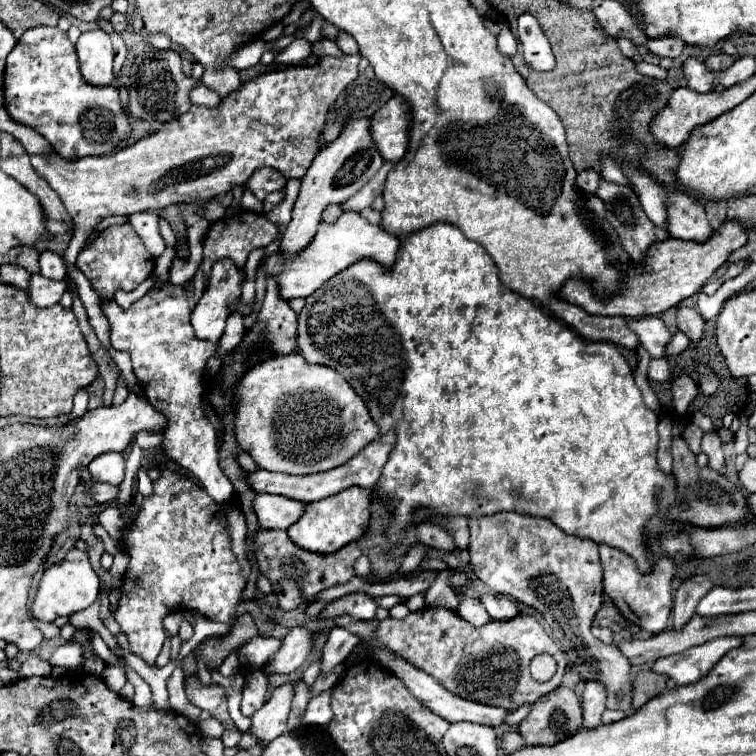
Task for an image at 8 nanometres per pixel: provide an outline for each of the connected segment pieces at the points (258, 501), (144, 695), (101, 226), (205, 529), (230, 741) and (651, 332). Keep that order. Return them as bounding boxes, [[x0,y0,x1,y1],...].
[[253,494,303,530],[127,666,151,712],[84,216,128,246],[115,470,245,666],[221,726,241,748],[627,318,671,358]]

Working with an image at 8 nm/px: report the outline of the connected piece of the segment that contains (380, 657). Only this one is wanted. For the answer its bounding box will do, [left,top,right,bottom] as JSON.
[371,648,507,726]

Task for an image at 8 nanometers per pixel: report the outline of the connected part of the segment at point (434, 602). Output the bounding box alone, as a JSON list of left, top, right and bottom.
[425,570,459,612]

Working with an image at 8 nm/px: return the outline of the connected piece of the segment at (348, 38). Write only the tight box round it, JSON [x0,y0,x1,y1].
[335,30,359,54]

